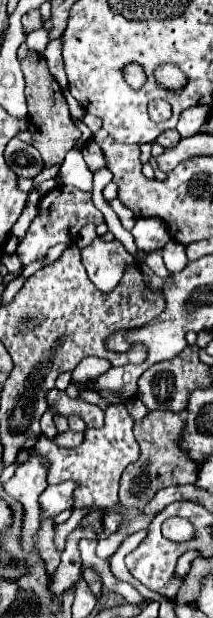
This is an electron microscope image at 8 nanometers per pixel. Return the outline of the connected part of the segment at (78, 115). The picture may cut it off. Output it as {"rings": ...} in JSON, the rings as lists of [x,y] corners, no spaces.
{"rings":[[[68,89],[63,90],[63,94],[68,103],[69,111],[70,111],[72,118],[77,122],[82,122],[82,118],[86,114],[86,111],[84,110],[84,108],[80,106],[77,100],[70,94]]]}

